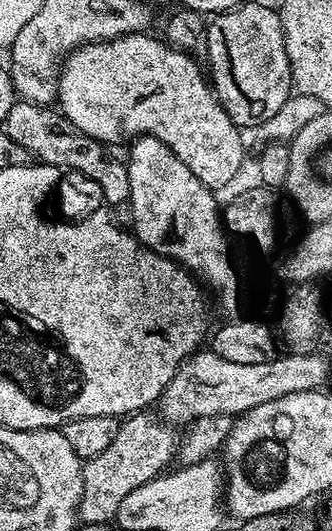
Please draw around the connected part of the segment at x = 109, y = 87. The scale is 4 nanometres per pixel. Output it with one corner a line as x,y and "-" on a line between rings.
125,33
100,43
82,43
78,50
68,52
59,67
56,106
76,131
90,135
92,139
106,145
114,145
120,139
158,139
179,157
179,161
183,161
183,165
187,165
187,169
191,169
205,188
227,186
236,177
247,148
241,142
240,130
207,82
202,64
200,67
194,56
177,50
164,38
152,39
149,35
137,34

